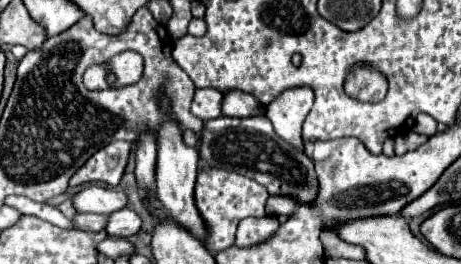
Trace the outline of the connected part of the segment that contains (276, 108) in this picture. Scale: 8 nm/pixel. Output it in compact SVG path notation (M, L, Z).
M309 86L287 88L283 90L283 94L279 94L279 98L275 98L275 102L267 106L267 118L273 122L275 132L283 140L303 150L301 126L311 106L313 106L313 90Z

